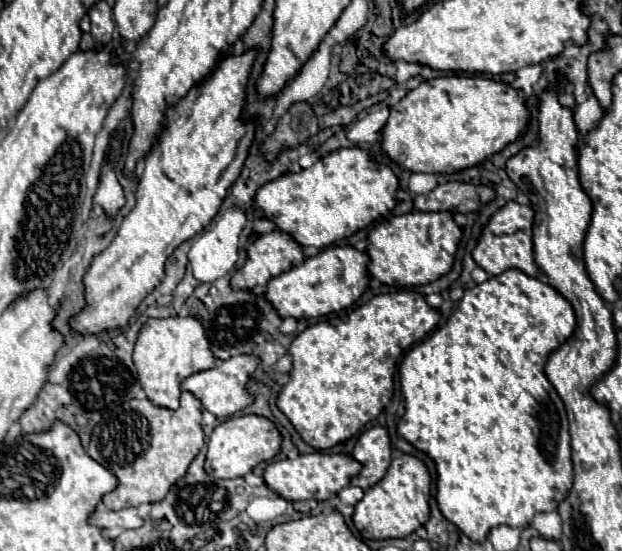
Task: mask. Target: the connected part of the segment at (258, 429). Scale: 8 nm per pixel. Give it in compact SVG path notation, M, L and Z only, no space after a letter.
M241 415L231 417L215 427L207 443L207 457L205 457L205 471L219 479L235 479L247 475L255 465L261 461L269 461L279 453L281 447L281 433L275 425L259 415Z

